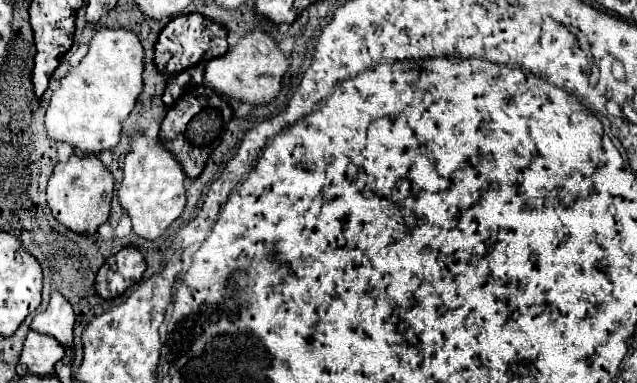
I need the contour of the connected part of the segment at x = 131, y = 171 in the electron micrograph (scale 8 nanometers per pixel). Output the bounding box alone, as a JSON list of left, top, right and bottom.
[118,134,186,240]

